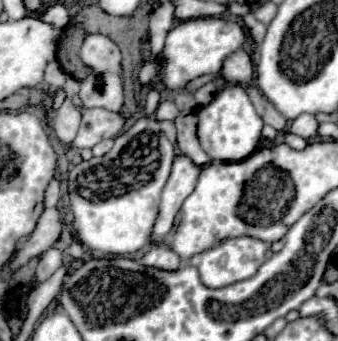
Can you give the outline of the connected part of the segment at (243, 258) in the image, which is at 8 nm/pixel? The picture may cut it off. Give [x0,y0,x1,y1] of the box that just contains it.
[189,236,267,288]

